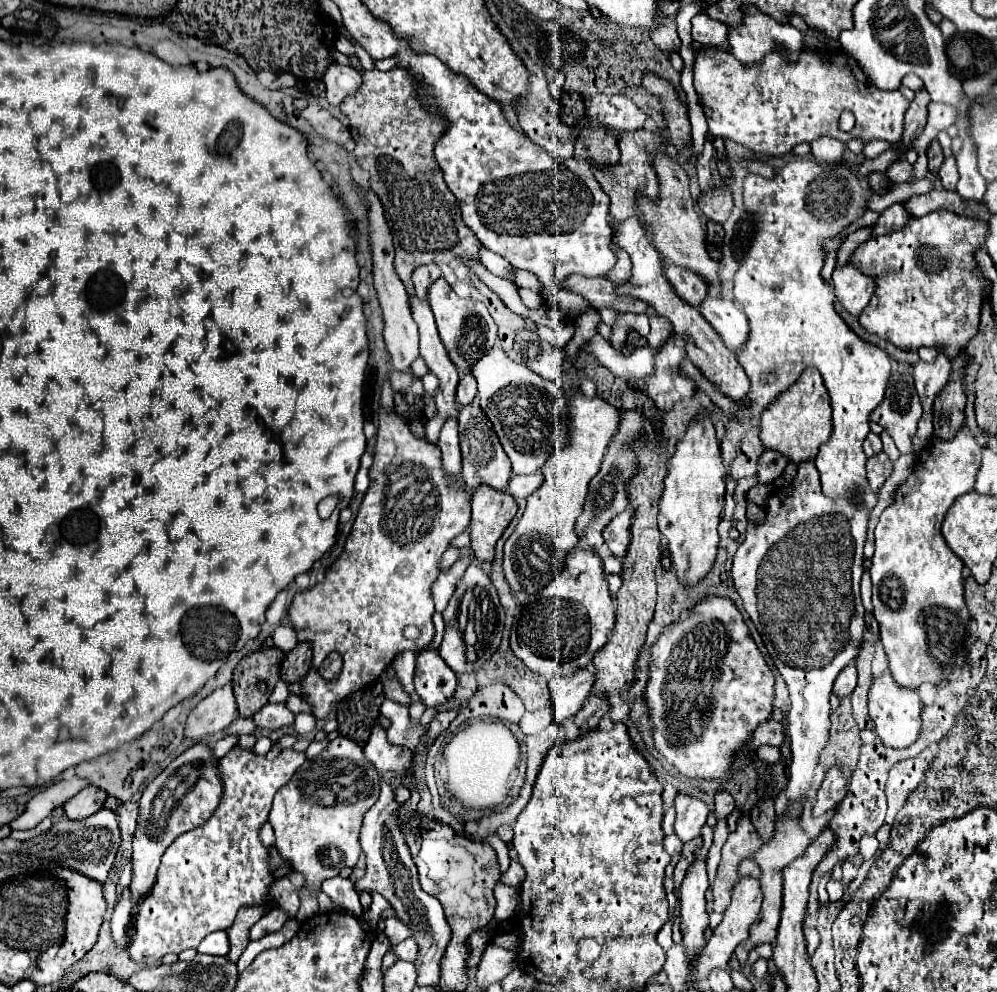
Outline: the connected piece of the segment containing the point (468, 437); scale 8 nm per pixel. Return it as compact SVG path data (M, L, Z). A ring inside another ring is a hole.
M471 402L471 406L463 406L459 410L459 440L461 440L461 456L463 456L463 476L465 482L471 488L477 488L479 484L489 484L495 490L503 490L509 476L511 476L511 462L507 454L503 452L499 438L489 422L489 418L483 414L483 408L479 402Z

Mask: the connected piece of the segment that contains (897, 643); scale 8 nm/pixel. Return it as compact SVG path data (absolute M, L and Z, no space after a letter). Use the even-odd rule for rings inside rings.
M959 430L953 440L931 440L919 456L915 470L903 486L899 486L895 502L883 510L875 528L875 554L871 558L873 578L873 614L879 622L879 636L889 658L891 676L903 688L917 690L923 682L939 684L953 668L957 654L967 654L969 640L969 610L963 588L963 562L947 546L941 524L955 498L973 490L975 474L981 466L981 446L965 430Z

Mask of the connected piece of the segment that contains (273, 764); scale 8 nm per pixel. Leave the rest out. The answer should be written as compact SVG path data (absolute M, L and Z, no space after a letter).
M239 746L231 748L219 760L219 772L223 778L223 798L219 808L201 828L181 834L167 848L161 858L151 894L147 894L147 898L141 898L139 906L135 908L133 926L127 930L127 938L131 938L131 942L125 942L125 952L133 962L151 966L169 952L179 954L187 948L197 948L207 934L215 930L229 930L241 906L261 906L267 902L275 876L269 866L269 850L259 840L259 830L267 822L275 792L291 780L291 776L305 760L305 752L297 752L293 748L283 750L275 760L267 760L267 756L255 754L253 748Z

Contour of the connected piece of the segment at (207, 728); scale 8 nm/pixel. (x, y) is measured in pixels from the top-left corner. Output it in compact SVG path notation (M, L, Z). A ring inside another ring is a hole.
M225 684L191 710L185 726L185 736L193 740L201 740L207 734L225 730L237 716L239 714L233 696L233 686Z

